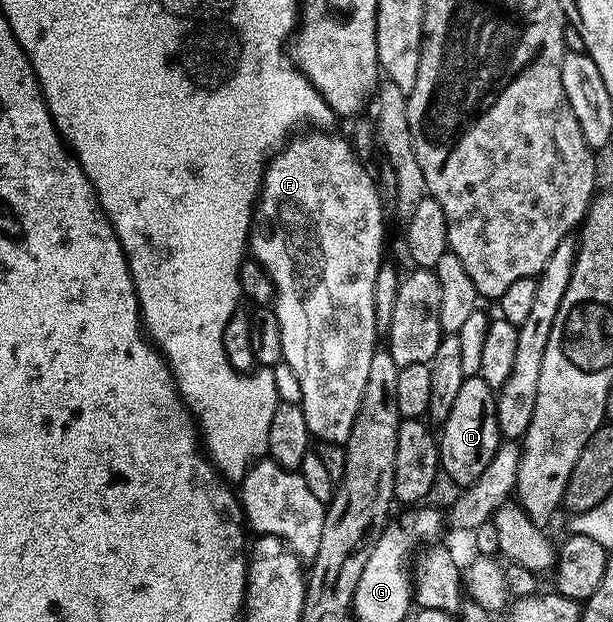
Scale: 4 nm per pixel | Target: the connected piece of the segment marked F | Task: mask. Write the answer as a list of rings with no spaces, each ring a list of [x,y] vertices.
[[[312,128],[307,132],[297,133],[268,159],[264,168],[264,179],[260,185],[260,194],[256,198],[256,208],[252,212],[252,224],[248,227],[248,250],[251,257],[261,262],[276,289],[274,309],[278,316],[278,324],[282,332],[282,352],[290,368],[298,376],[302,388],[300,407],[304,409],[306,424],[313,439],[320,442],[343,444],[350,436],[350,428],[354,428],[354,420],[358,416],[358,408],[362,404],[362,392],[366,388],[366,376],[370,372],[370,360],[378,348],[376,321],[374,320],[374,284],[378,280],[384,258],[384,202],[380,199],[381,187],[377,179],[368,175],[365,164],[351,141],[340,134],[328,134],[327,129]]]

